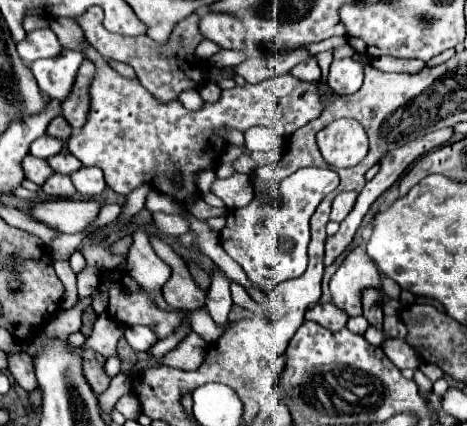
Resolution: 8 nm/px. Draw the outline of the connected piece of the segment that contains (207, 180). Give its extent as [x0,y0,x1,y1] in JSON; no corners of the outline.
[196,170,218,194]

